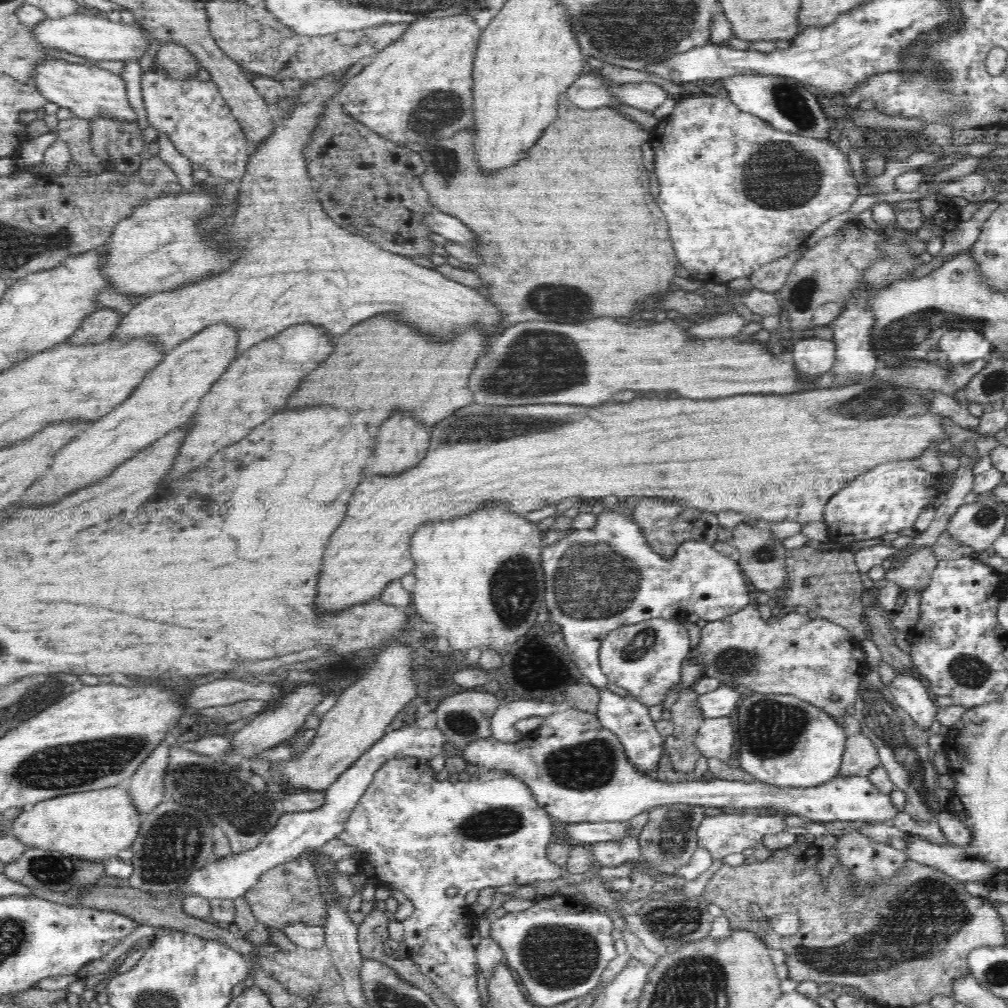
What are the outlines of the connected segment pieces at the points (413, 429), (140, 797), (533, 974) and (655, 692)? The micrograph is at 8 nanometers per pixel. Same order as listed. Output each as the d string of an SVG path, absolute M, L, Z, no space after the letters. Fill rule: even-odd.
M394 414L394 418L388 418L380 426L378 444L374 448L374 464L370 466L370 472L378 476L392 476L392 474L406 472L420 464L420 460L428 452L428 446L430 446L430 434L420 422L404 414Z
M164 738L152 756L142 765L127 783L129 796L137 812L145 817L148 812L158 808L166 799L163 783L172 746Z
M543 894L543 900L539 902L536 901L534 906L530 907L527 910L521 912L508 912L501 918L492 918L490 922L490 932L488 937L492 937L494 941L498 942L498 945L502 947L504 951L505 960L504 962L509 966L514 968L516 972L520 975L526 990L528 990L529 1000L536 1005L543 1006L554 1006L555 1004L560 1004L561 1002L566 1002L567 1000L572 1000L572 998L577 998L578 996L584 996L588 994L593 988L598 986L600 982L600 976L609 962L614 960L619 954L614 947L614 938L612 938L612 932L614 932L614 922L612 921L611 916L600 913L596 911L589 905L585 905L566 895L554 894Z
M651 618L610 631L602 640L599 665L610 684L624 688L647 707L656 706L678 686L681 666L690 652L688 630L679 620Z

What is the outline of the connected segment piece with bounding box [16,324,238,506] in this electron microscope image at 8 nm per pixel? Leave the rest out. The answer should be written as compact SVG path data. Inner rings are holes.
M218 324L210 326L188 338L186 342L165 352L158 368L150 370L128 400L118 404L110 414L102 416L90 426L88 432L68 442L56 456L50 470L38 478L16 504L54 504L60 498L100 482L114 472L120 464L130 460L142 448L160 440L166 432L188 422L198 408L200 398L208 392L210 384L222 374L224 368L236 358L238 333L232 326Z

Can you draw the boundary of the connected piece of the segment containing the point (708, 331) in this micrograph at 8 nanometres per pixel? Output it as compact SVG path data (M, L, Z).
M732 306L729 312L717 314L702 324L694 324L688 332L695 340L726 340L738 337L744 326L748 326L748 322Z

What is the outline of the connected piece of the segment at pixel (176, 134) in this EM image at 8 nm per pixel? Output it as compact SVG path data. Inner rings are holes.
M155 62L153 65L148 72L142 74L140 82L148 126L154 126L158 130L158 135L166 133L168 139L176 146L176 150L194 163L194 170L199 168L207 170L209 182L221 186L235 178L242 178L251 154L248 154L245 134L237 118L232 114L231 108L222 98L218 87L211 80L202 81L196 77L174 80L168 77L160 66L156 67Z

